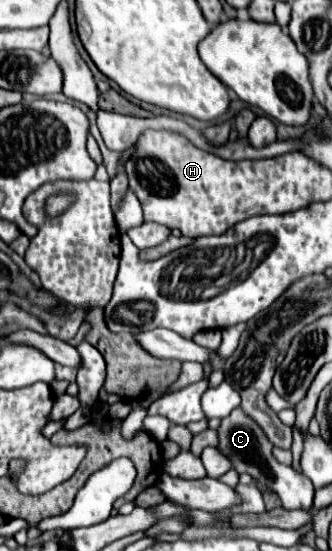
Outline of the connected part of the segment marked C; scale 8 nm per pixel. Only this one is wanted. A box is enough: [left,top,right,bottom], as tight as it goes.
[217,408,313,510]

